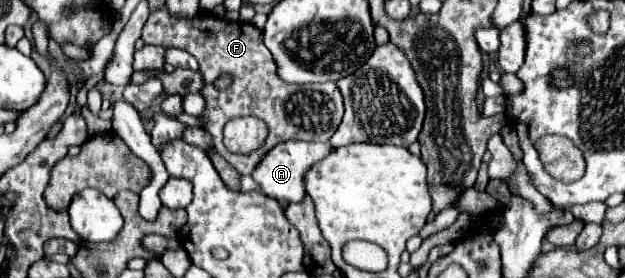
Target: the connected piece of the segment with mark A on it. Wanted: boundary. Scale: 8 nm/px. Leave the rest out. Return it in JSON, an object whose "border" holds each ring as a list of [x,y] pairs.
{"border":[[[289,140],[277,144],[273,150],[269,150],[269,156],[265,156],[257,170],[253,172],[253,180],[261,186],[261,190],[277,200],[285,202],[301,202],[305,198],[305,172],[319,160],[323,160],[329,152],[333,150],[331,144],[323,142],[299,142],[299,140]]]}

